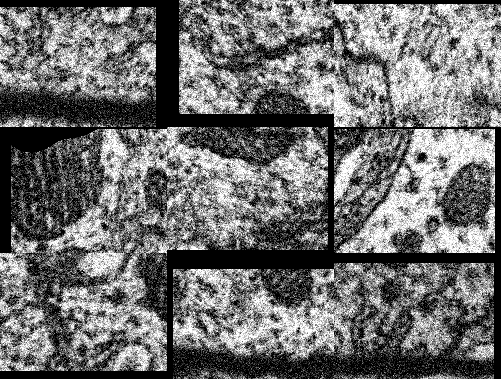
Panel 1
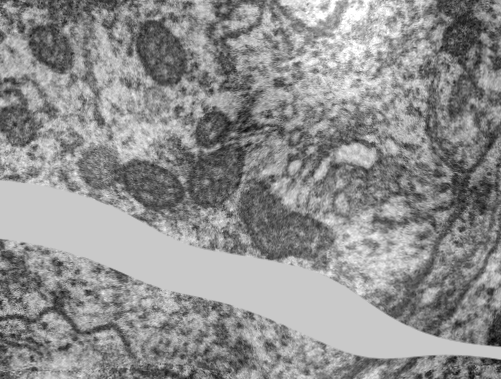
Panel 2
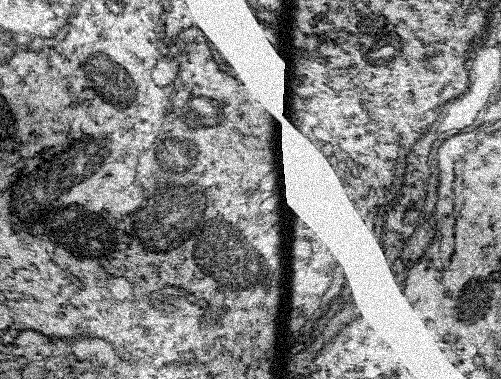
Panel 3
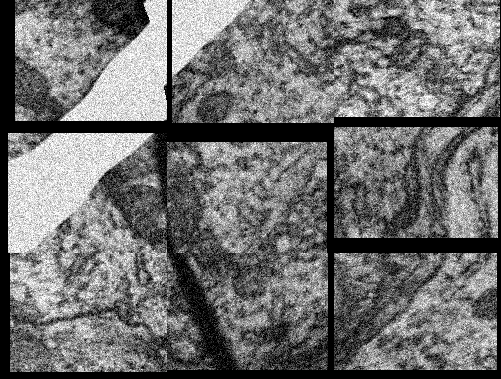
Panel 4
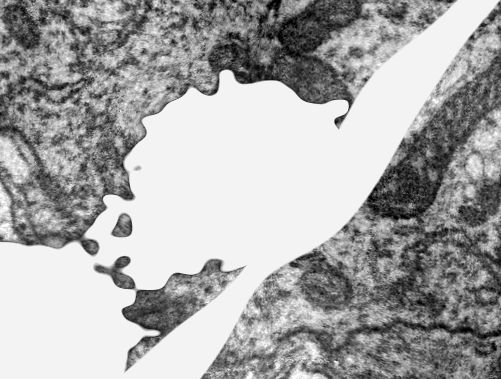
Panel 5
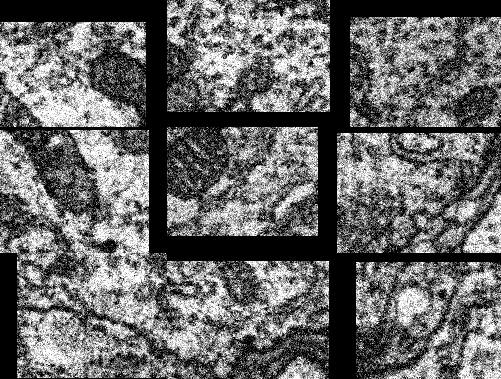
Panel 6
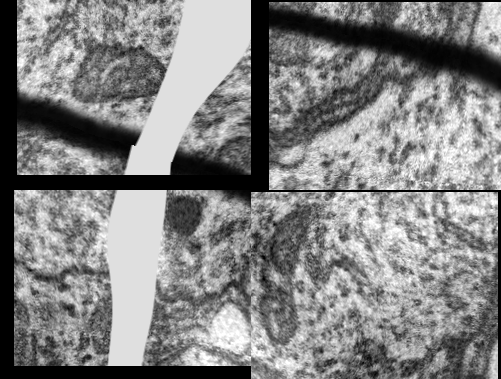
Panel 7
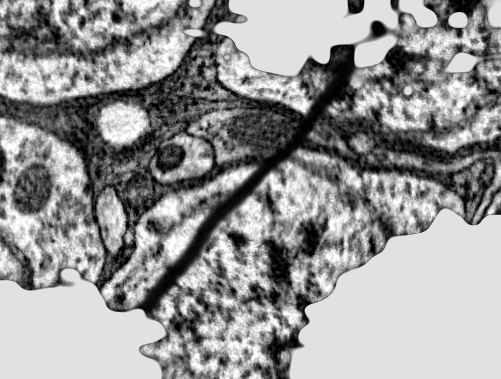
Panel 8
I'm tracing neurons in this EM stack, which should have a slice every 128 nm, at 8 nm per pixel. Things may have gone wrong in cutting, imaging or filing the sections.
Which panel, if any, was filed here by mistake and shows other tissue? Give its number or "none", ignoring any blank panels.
8

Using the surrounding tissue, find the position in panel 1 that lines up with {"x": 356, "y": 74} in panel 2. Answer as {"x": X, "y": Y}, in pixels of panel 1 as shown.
{"x": 107, "y": 60}

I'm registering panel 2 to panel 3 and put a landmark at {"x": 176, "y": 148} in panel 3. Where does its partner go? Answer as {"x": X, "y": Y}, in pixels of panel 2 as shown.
{"x": 221, "y": 113}

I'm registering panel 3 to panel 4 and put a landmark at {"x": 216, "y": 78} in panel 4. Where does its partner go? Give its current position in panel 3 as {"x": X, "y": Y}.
{"x": 197, "y": 75}

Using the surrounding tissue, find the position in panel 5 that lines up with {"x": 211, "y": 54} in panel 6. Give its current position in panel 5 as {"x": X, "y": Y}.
{"x": 258, "y": 21}

